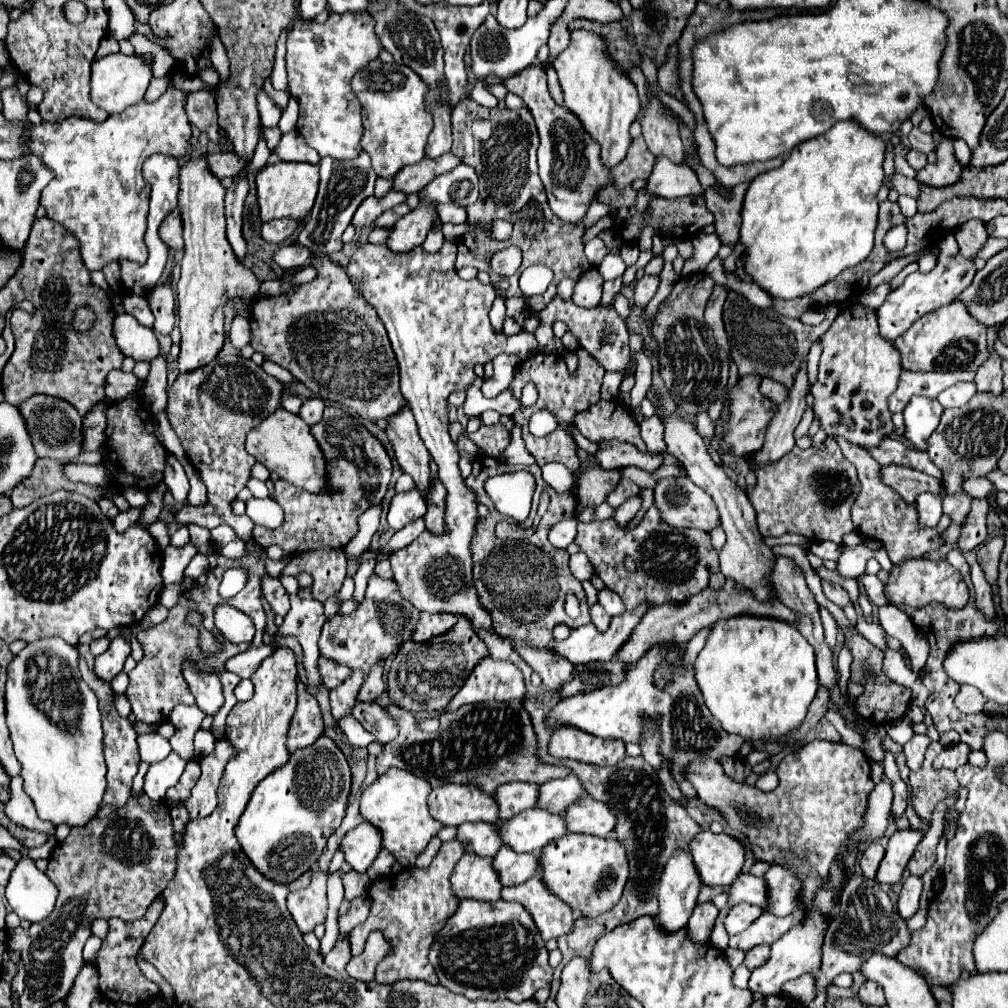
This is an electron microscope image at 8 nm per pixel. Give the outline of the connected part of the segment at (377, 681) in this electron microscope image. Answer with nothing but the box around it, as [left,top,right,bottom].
[357,667,385,703]

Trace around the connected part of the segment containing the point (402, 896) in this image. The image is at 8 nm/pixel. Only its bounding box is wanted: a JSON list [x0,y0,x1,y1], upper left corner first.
[351,841,463,983]

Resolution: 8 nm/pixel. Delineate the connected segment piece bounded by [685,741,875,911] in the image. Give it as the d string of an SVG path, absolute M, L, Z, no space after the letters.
M811 741L787 755L777 767L779 787L771 793L729 779L723 767L711 759L693 761L685 775L703 803L719 811L733 829L749 837L755 859L779 863L797 873L803 881L799 911L811 903L815 889L825 881L831 863L841 853L841 843L861 825L867 795L875 785L869 777L865 753L831 741Z

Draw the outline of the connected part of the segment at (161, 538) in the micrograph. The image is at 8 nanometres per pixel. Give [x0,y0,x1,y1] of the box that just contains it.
[147,519,171,549]

